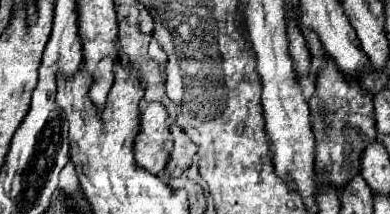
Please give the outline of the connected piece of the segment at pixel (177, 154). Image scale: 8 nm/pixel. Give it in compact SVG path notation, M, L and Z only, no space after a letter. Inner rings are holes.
M170 125L170 133L172 133L174 149L172 149L172 157L170 157L170 163L168 163L168 171L172 175L180 175L192 163L192 157L196 153L196 145L184 133L184 129L178 127L178 125Z

